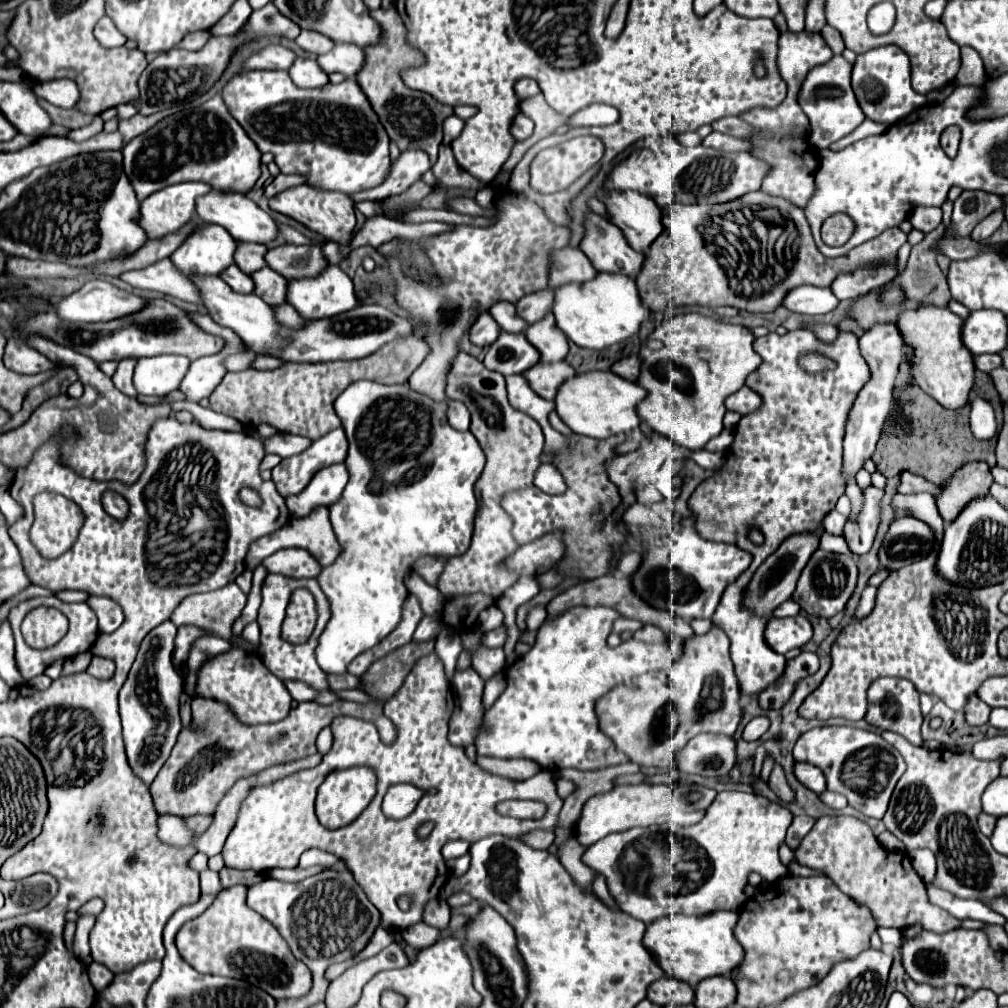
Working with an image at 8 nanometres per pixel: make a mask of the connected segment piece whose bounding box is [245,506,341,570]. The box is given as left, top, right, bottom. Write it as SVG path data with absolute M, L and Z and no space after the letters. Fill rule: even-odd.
M318 506L313 509L313 512L311 512L309 516L291 518L281 530L257 538L257 540L249 546L249 552L247 552L247 556L245 556L247 568L249 568L249 570L255 570L267 556L271 556L273 552L277 552L277 550L281 550L281 548L303 548L303 550L311 552L311 554L319 560L319 564L323 564L323 566L333 564L333 562L341 556L341 546L339 546L339 542L337 542L337 538L335 538L335 532L333 532L333 528L331 528L329 509L325 506Z

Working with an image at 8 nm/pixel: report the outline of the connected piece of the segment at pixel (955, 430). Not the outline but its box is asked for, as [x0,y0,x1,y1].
[873,386,997,486]

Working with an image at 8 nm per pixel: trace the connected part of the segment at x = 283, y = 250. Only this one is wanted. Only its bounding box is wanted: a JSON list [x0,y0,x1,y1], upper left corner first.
[265,244,329,280]

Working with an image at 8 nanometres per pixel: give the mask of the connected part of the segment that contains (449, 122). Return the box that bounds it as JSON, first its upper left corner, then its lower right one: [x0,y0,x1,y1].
[443,116,463,144]

